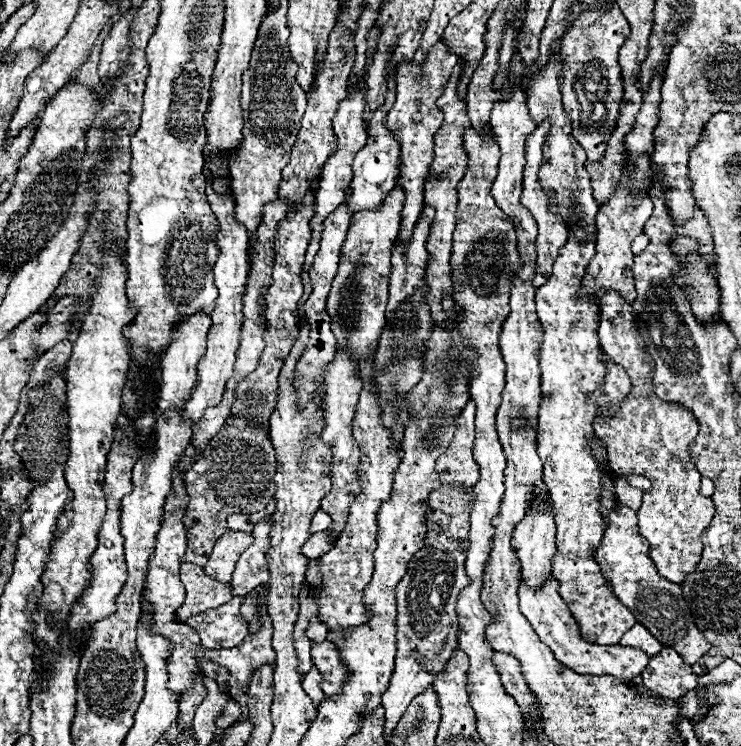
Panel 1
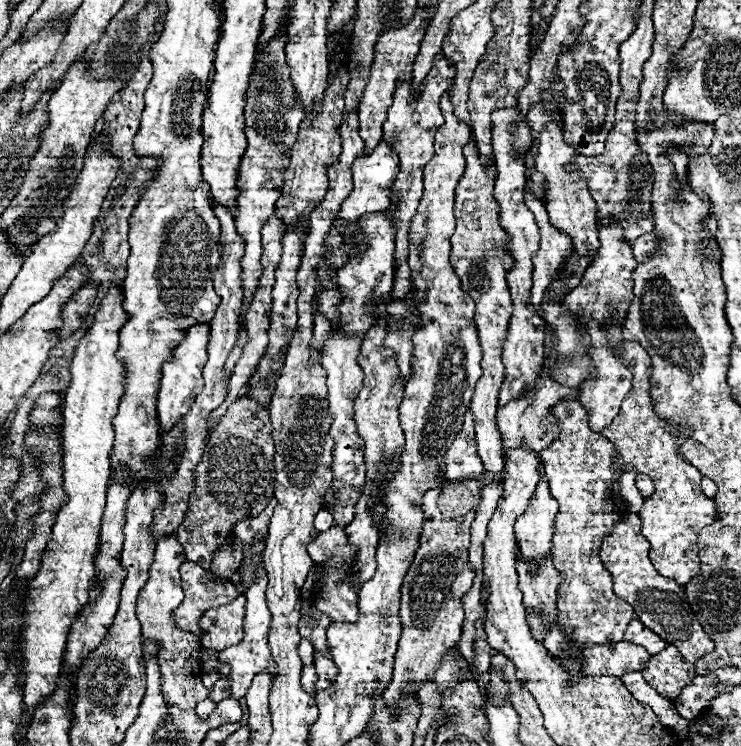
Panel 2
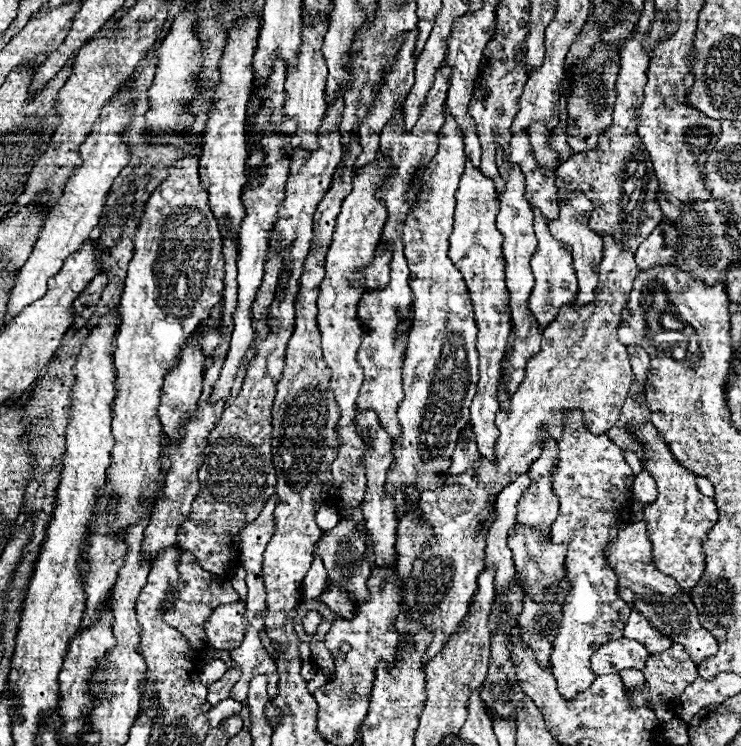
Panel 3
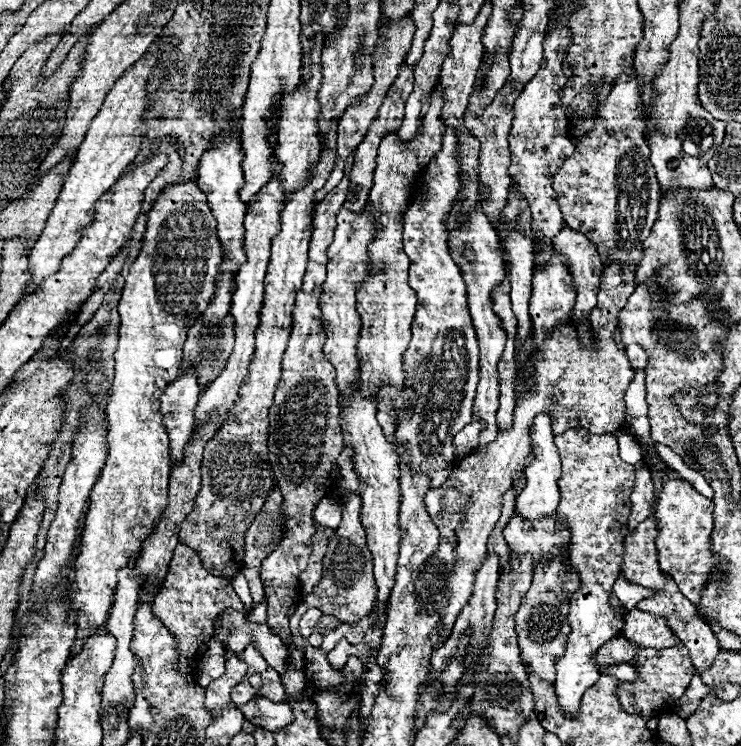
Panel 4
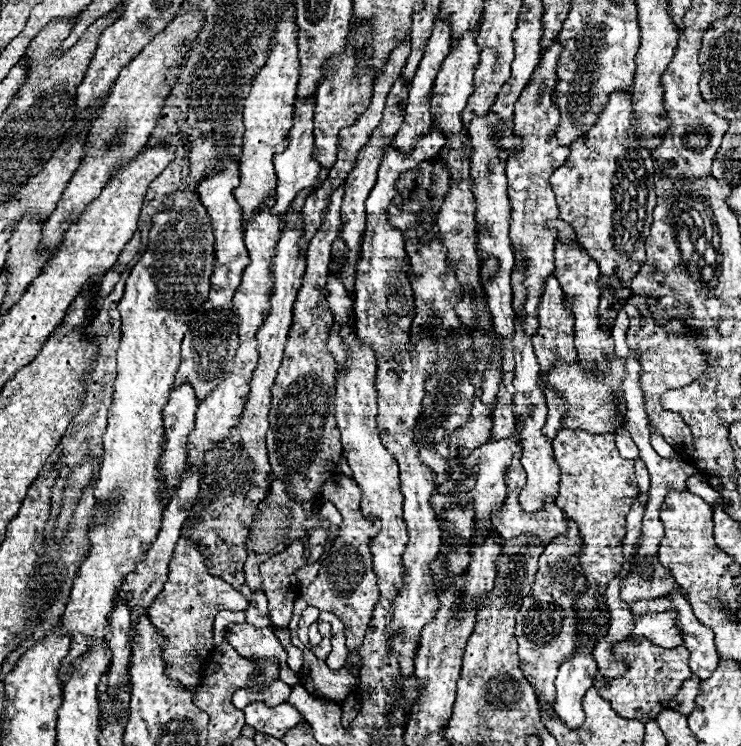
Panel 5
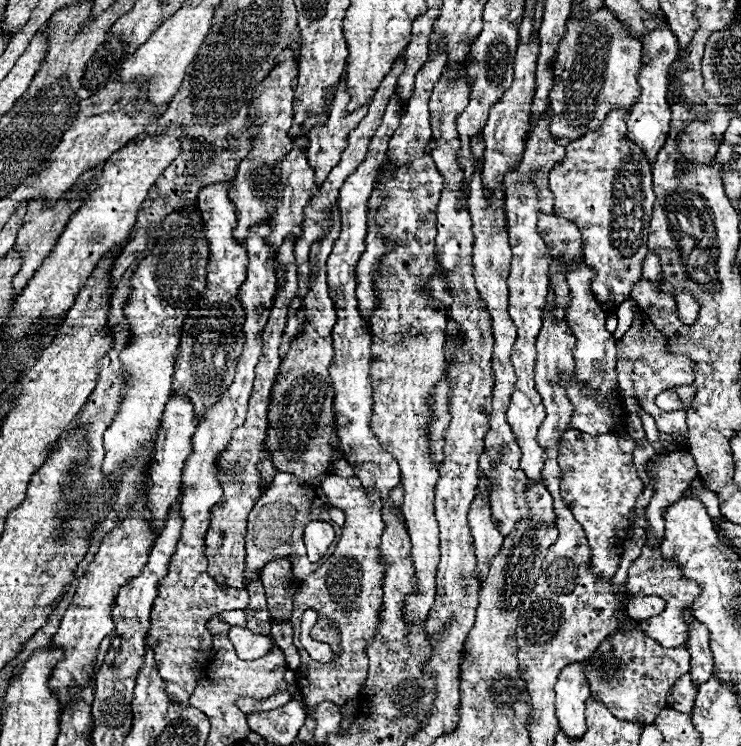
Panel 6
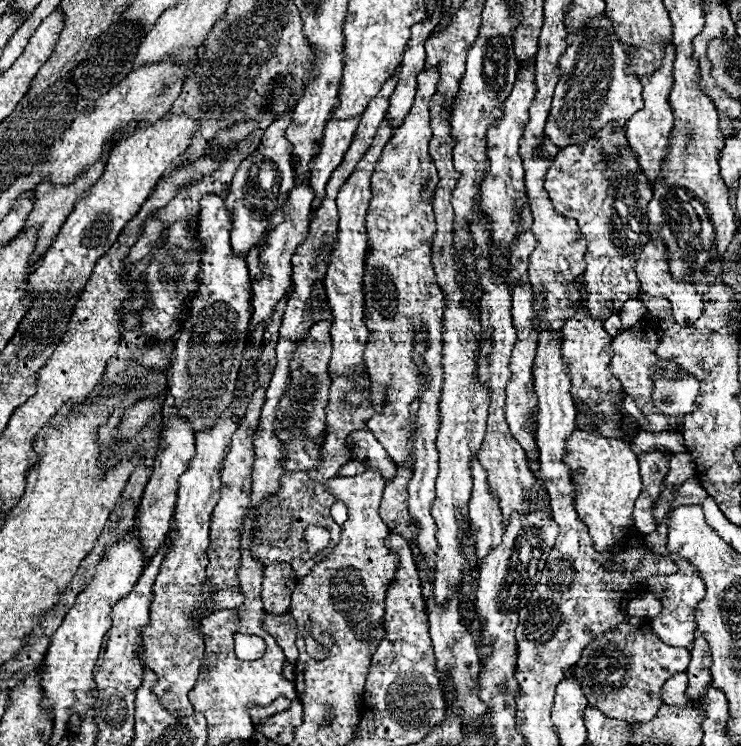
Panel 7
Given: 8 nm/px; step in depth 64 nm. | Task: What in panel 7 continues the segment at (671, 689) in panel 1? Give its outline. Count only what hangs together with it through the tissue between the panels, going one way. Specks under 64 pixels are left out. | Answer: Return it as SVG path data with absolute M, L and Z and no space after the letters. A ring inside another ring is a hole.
M628 616L614 626L614 630L606 630L606 634L600 634L586 646L582 658L572 666L572 674L578 678L578 684L588 698L588 706L602 710L608 718L648 722L662 706L660 690L664 682L674 674L684 672L688 662L688 648L666 646L654 632L650 632L648 618Z

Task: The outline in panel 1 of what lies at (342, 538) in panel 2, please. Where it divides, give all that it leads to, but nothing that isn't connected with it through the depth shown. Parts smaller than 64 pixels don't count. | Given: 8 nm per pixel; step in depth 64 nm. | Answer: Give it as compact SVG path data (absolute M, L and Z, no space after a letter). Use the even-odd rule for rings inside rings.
M318 532L318 534L312 534L310 540L302 546L302 554L306 554L306 558L314 560L314 558L320 558L322 554L330 552L332 546L334 546L336 538L328 536L326 532Z

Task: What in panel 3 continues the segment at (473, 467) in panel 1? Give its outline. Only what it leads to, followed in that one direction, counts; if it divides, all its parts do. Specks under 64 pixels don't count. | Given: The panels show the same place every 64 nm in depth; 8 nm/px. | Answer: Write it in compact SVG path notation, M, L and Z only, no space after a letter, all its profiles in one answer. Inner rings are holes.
M464 440L456 444L456 450L450 458L450 474L462 474L466 472L470 466L474 466L474 462L478 460L478 450L476 450L476 442L472 440Z

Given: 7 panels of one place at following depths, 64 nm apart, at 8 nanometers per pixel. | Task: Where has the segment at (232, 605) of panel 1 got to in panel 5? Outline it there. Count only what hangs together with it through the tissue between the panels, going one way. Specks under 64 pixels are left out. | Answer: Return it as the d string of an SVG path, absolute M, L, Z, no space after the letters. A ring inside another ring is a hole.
M230 624L226 628L226 640L232 644L232 648L238 654L242 654L248 660L276 656L280 660L282 682L286 682L288 686L294 686L298 682L296 674L286 664L286 652L280 646L278 638L274 636L272 628L254 628L250 624Z

